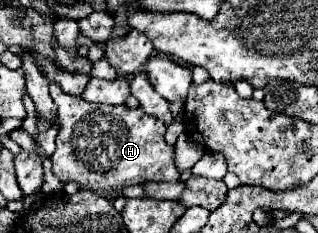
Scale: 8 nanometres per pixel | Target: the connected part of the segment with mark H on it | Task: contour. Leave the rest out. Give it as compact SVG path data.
M49 80L49 92L53 102L57 104L57 126L59 126L59 134L57 134L57 148L51 154L51 162L53 162L53 174L61 180L61 182L75 182L85 190L91 192L121 192L127 186L133 184L141 184L141 182L177 182L179 180L179 172L173 164L175 160L175 150L173 146L167 146L165 142L165 126L141 112L141 108L131 110L127 106L111 106L111 104L93 104L83 100L81 96L69 96L61 90L61 86L53 80Z

